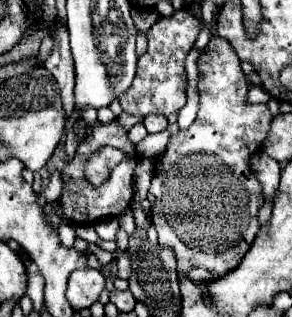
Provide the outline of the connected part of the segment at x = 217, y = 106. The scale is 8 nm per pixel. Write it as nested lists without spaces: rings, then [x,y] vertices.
[[[213,36],[199,56],[199,70],[205,76],[205,80],[199,82],[199,114],[189,130],[171,136],[167,150],[157,160],[157,174],[153,176],[149,188],[149,192],[155,196],[149,218],[159,234],[159,244],[173,248],[175,252],[177,274],[189,276],[191,282],[197,282],[197,286],[205,286],[237,268],[259,232],[257,212],[265,200],[261,198],[261,184],[249,170],[249,156],[261,148],[273,116],[267,104],[247,106],[247,82],[237,52],[229,40]]]

